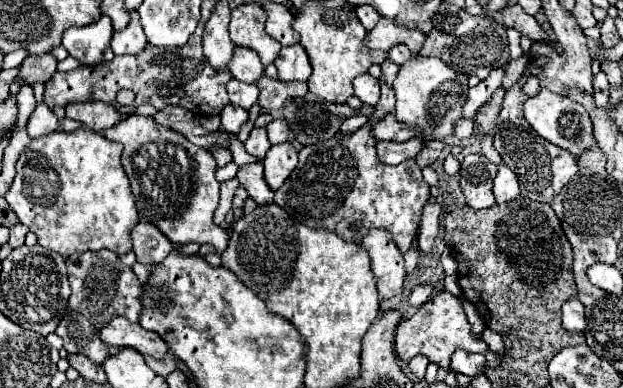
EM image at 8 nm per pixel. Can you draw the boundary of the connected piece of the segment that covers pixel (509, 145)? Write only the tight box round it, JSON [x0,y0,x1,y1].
[494,61,578,203]

